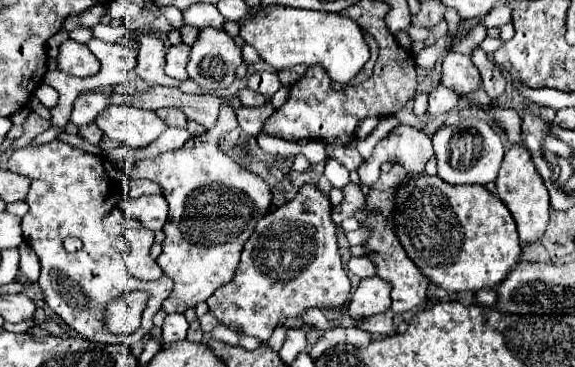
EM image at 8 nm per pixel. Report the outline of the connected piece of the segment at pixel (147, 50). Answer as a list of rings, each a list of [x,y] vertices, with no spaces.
[[[141,34],[139,38],[137,38],[137,42],[139,42],[139,66],[137,66],[137,76],[141,78],[141,80],[145,80],[149,86],[179,86],[179,82],[177,80],[173,80],[173,78],[169,78],[165,72],[163,72],[163,68],[165,68],[165,46],[163,46],[163,42],[159,40],[159,36],[157,34]]]

